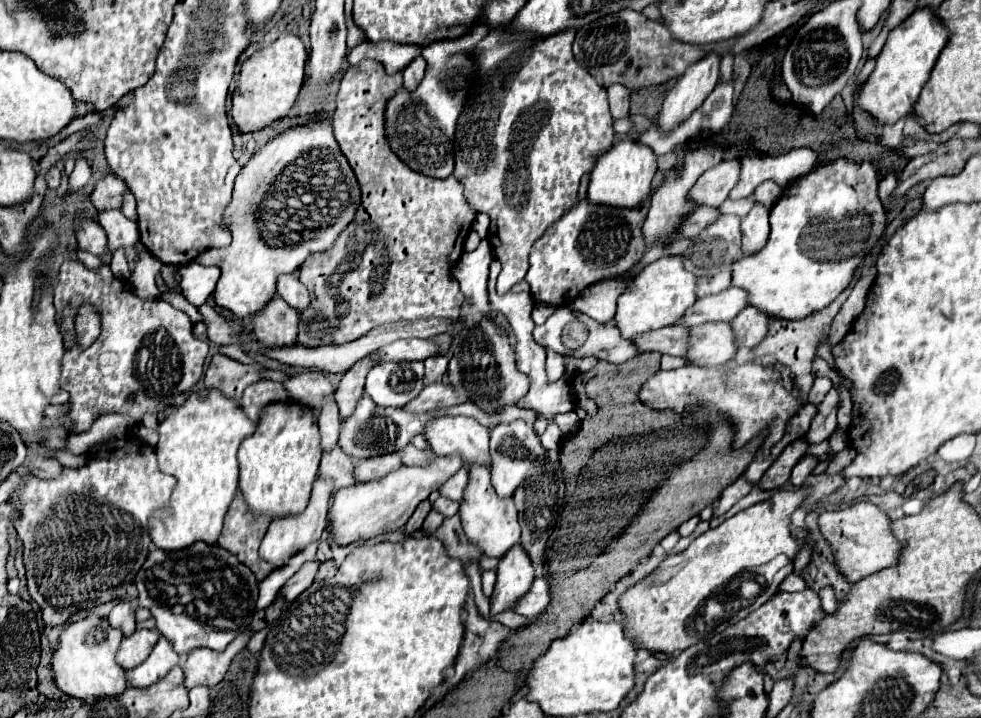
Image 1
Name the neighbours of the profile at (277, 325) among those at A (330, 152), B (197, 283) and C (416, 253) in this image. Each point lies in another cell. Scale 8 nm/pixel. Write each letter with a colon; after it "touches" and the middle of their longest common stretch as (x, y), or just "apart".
A: touches (264, 307)
B: apart
C: touches (298, 327)

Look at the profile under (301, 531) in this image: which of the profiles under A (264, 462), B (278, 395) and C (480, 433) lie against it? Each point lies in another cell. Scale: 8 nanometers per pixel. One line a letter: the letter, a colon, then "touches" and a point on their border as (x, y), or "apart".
A: touches (303, 510)
B: apart
C: apart

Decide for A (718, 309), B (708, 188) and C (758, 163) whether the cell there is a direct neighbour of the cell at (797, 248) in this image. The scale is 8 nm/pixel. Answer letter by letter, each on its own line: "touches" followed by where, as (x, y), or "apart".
A: touches (743, 289)
B: apart
C: touches (801, 177)

